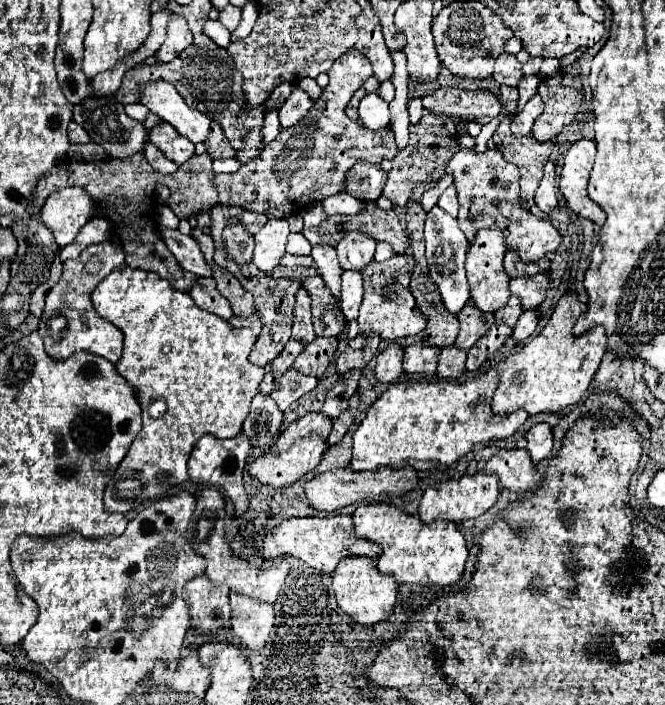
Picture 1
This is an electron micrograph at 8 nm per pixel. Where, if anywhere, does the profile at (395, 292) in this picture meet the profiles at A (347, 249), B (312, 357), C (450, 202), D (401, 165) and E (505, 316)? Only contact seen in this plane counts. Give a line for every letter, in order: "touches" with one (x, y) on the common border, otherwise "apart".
A: touches (367, 264)
B: apart
C: apart
D: apart
E: apart

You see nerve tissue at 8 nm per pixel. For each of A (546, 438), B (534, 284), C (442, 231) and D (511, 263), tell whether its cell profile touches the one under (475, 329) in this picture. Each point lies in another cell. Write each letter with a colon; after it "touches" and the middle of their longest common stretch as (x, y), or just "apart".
A: apart
B: apart
C: touches (463, 306)
D: apart

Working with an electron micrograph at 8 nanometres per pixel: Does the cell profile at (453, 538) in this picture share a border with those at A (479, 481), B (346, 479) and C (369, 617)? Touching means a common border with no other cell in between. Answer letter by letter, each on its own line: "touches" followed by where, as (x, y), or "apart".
A: touches (437, 518)
B: touches (374, 502)
C: touches (384, 573)

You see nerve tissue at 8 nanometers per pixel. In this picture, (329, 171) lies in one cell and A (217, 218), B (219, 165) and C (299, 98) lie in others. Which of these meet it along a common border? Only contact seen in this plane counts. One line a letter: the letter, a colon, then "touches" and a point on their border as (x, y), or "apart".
A: touches (231, 205)
B: touches (229, 172)
C: touches (299, 120)

